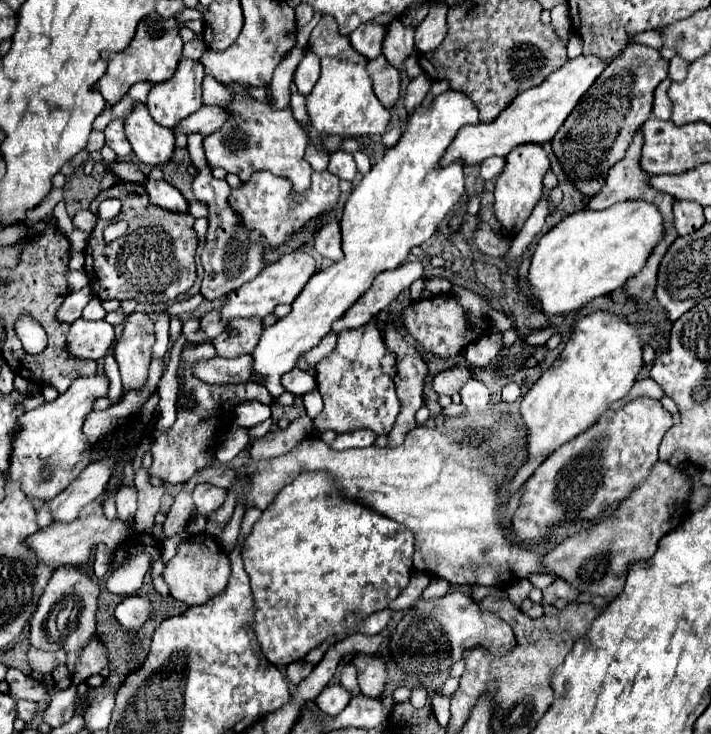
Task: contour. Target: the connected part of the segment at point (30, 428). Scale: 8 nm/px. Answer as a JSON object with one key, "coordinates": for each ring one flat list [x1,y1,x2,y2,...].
{"coordinates":[[96,372,94,376,76,378,70,388,60,394,54,402,46,402,44,406,24,412,20,420,16,420,16,438,10,452,10,468,6,476,10,480,20,482,22,492,28,498,52,500,58,496,70,482,78,478,78,474,92,462,90,448,84,442,82,424,88,412,92,410,92,402,108,392,108,378,104,372]]}

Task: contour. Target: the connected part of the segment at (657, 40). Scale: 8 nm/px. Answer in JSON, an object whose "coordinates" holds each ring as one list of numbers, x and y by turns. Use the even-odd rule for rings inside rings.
{"coordinates":[[642,32,642,34,636,34,630,42,640,42,640,44,646,44,646,46,652,46,652,48,662,48,662,34,660,32]]}

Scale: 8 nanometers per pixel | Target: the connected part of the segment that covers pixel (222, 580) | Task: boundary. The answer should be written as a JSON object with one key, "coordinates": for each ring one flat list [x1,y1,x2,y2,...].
{"coordinates":[[196,534,178,544,176,556,164,568,164,580,170,586,170,594,188,606,204,604,218,592,224,592,230,578,230,560,222,552,220,544,210,534]]}

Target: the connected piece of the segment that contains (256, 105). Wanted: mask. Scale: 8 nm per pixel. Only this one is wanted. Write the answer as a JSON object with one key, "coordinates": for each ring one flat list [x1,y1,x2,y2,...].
{"coordinates":[[230,84,236,92,234,100,226,104,232,112,232,124,226,122,218,132,204,138,206,160,212,168,220,166,230,174,236,174,242,182,250,180,256,170,270,170,276,176,284,176,294,184,294,196,300,196,310,186,312,168,304,160,304,150,308,146,306,130,294,120,292,110,274,110,268,102,258,102,246,96,246,86]]}

